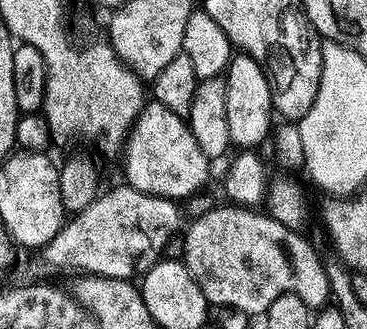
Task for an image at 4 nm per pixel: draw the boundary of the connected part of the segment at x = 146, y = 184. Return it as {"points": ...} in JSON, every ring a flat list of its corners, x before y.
{"points":[[155,100,145,104,141,114,133,120,133,128,123,146,124,157,124,180,132,189,170,199,182,199,199,192,209,177,211,165,211,158,203,155,199,143,195,143,186,118,175,115,175,111,167,111,167,107]]}

